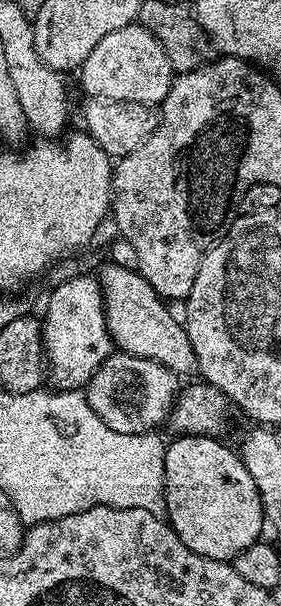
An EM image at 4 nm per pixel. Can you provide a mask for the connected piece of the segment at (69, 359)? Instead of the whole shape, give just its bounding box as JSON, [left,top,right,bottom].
[41,274,112,392]

